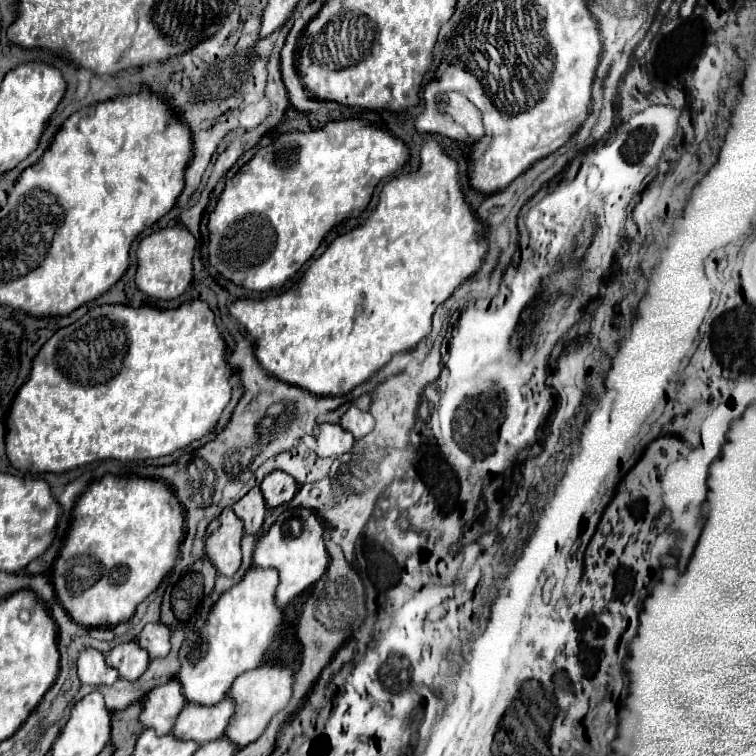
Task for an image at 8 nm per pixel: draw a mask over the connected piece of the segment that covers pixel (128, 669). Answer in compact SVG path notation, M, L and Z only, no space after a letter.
M128 642L106 652L106 664L116 668L124 680L138 680L148 668L148 654L136 642Z

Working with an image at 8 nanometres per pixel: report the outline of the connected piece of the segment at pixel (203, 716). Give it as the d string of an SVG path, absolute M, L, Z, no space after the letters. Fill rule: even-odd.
M230 696L216 706L186 704L176 720L172 734L184 740L206 744L222 736L226 724L230 722L230 716L234 716L234 700L230 700Z

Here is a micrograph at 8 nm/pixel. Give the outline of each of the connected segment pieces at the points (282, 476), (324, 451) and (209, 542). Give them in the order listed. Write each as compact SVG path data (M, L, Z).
M270 472L262 482L262 494L268 508L278 508L290 502L298 490L298 484L286 472Z
M320 424L320 432L316 436L316 454L318 458L342 456L354 444L354 438L344 432L338 424Z
M224 508L220 516L216 516L210 524L208 524L208 532L206 532L206 556L208 560L214 564L214 568L218 570L218 574L232 578L236 574L236 570L240 568L240 540L242 540L244 532L242 532L242 520L236 518L236 514L232 512L232 508Z

